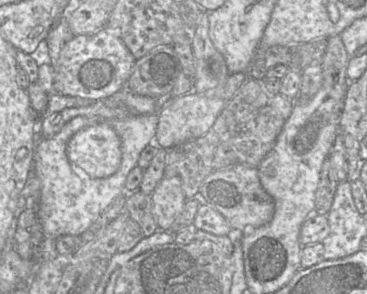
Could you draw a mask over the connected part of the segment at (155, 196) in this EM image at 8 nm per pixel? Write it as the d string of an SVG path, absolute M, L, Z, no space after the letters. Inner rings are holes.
M178 176L163 177L150 195L152 214L158 229L169 231L187 200L182 190L181 179Z

